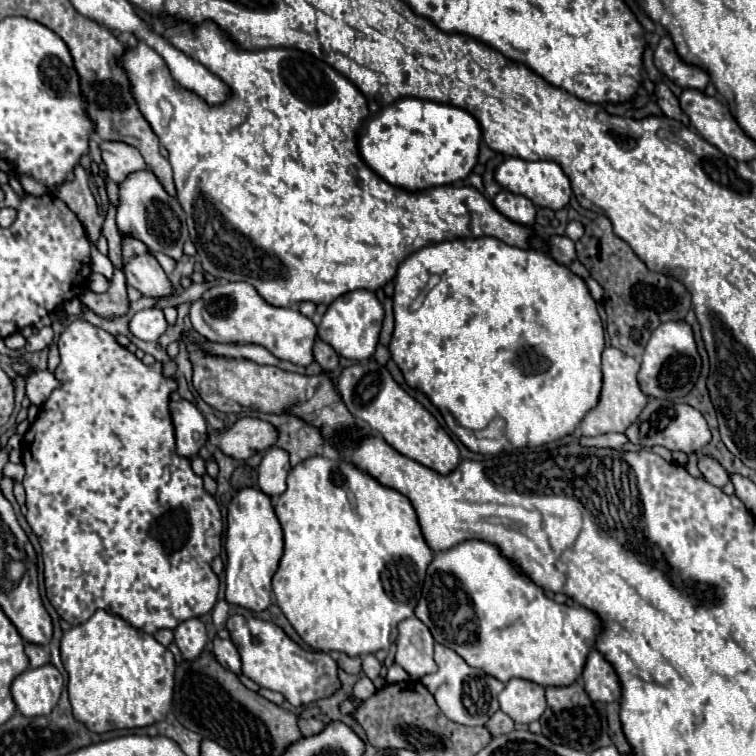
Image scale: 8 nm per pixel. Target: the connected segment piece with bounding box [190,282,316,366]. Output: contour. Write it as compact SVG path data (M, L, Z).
M226 282L212 286L202 294L200 300L190 306L192 328L210 342L240 342L240 344L260 344L268 348L274 356L290 360L298 366L308 366L312 356L312 346L316 338L316 326L310 318L300 314L296 308L276 308L258 296L258 292L248 282Z

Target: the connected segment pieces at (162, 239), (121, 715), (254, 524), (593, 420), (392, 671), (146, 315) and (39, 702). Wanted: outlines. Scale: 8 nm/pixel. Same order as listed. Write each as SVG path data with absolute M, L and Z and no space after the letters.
M150 168L130 174L120 184L120 206L116 212L116 226L120 236L132 236L136 240L142 240L150 250L162 252L174 258L176 262L182 258L182 246L188 240L186 216L178 200L168 196L168 192L162 188L160 180L152 174Z
M94 612L84 624L64 632L62 664L68 672L68 696L74 718L92 732L150 726L166 718L172 706L176 662L152 634L140 632L120 616Z
M242 488L230 502L226 516L226 602L262 612L272 604L270 580L282 558L282 528L270 498L256 488Z
M608 346L602 352L602 392L598 404L582 418L580 434L582 436L600 436L608 432L624 432L646 406L646 396L636 382L640 362L632 356L626 356L622 350Z
M392 664L392 666L388 668L388 674L386 674L386 682L388 682L388 684L402 682L402 680L406 680L406 678L408 678L408 674L406 674L398 664Z
M146 308L146 310L140 310L132 316L130 324L128 324L128 330L140 338L140 340L146 340L146 342L156 342L164 330L166 330L166 318L164 318L164 312L158 310L158 308Z
M52 666L28 668L12 682L12 698L24 716L46 716L58 704L64 680L62 674Z

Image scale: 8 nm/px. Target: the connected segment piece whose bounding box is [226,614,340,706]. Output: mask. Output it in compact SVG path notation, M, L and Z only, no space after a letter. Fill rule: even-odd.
M240 614L226 620L230 640L238 648L242 660L242 674L252 678L258 686L276 690L292 706L306 706L320 698L334 694L340 688L338 664L324 652L308 652L290 640L282 628L260 618L244 618Z

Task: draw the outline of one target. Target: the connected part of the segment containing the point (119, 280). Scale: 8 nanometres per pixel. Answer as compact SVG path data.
M114 270L110 288L104 294L96 294L92 290L82 292L80 300L92 308L94 312L98 312L104 318L112 318L112 316L122 316L128 310L128 298L126 298L126 278L122 270Z

